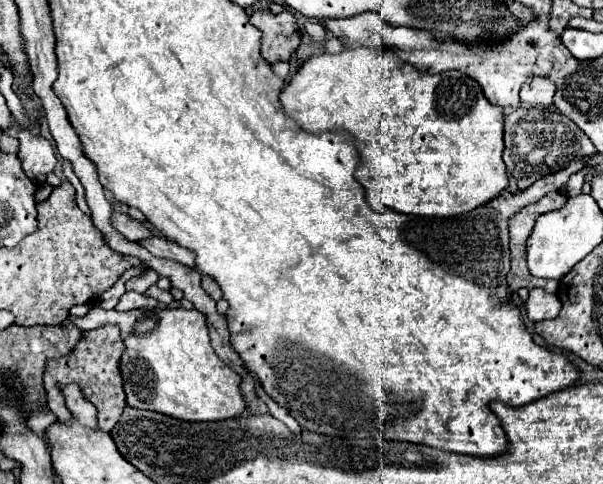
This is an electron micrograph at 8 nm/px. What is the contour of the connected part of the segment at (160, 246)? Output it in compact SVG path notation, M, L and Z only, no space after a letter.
M150 236L146 240L140 240L138 244L148 248L158 258L168 258L168 260L176 260L184 266L194 266L194 254L180 248L176 242L164 238L164 236Z

